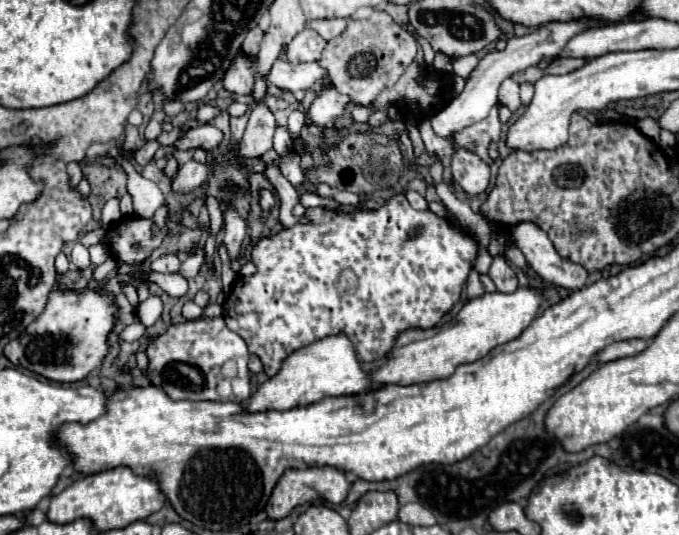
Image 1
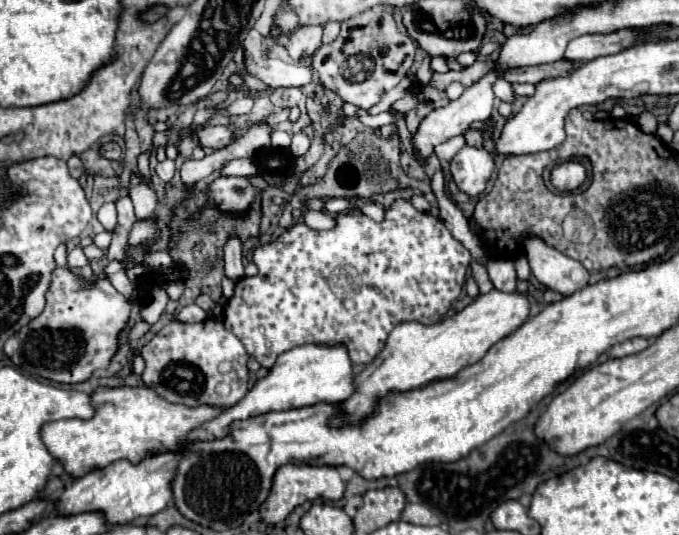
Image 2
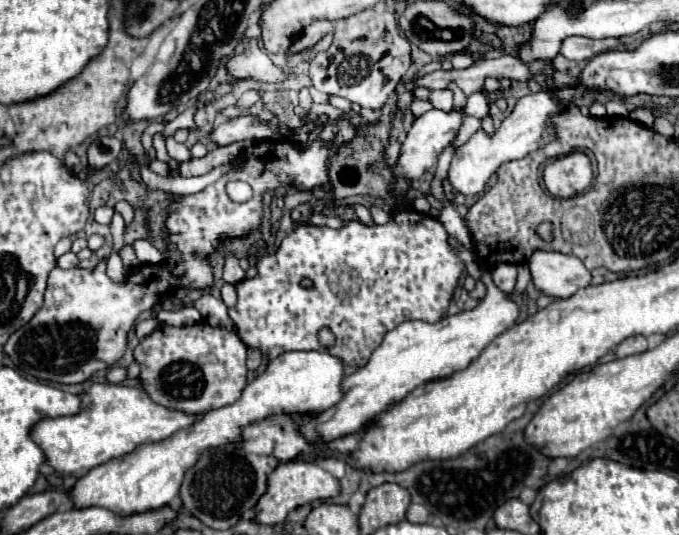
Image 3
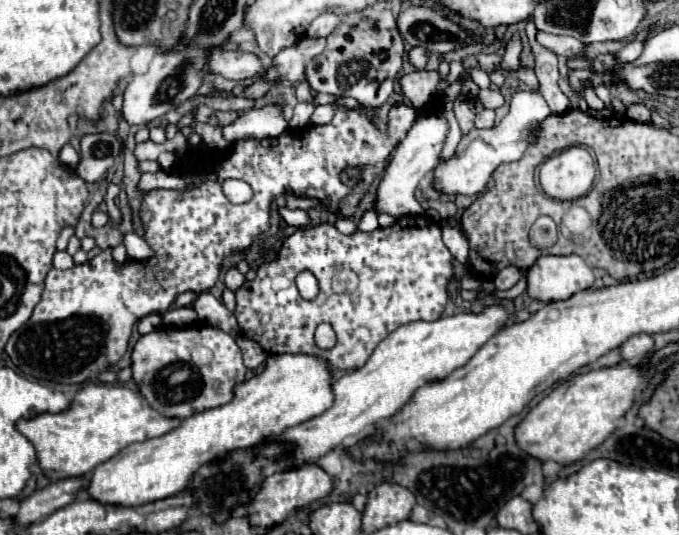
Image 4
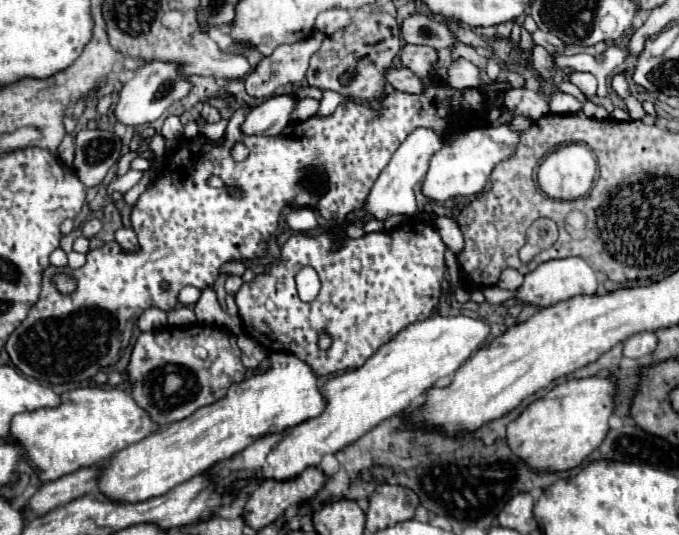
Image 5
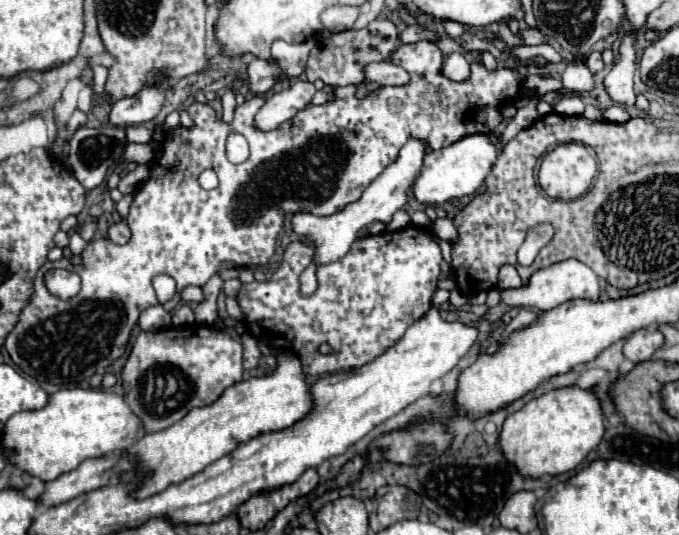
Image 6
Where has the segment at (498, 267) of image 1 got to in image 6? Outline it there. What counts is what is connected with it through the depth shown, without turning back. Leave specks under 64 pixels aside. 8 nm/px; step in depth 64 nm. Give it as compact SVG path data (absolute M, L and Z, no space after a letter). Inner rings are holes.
M502 264L498 274L498 288L520 288L522 280L512 264Z

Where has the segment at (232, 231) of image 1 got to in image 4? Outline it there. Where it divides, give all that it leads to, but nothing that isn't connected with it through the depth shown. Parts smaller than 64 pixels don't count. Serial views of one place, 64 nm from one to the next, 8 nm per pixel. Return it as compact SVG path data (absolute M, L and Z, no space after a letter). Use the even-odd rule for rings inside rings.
M230 268L224 282L226 282L226 288L228 288L228 290L236 292L236 290L246 282L246 278L244 278L244 274L240 274L236 268Z

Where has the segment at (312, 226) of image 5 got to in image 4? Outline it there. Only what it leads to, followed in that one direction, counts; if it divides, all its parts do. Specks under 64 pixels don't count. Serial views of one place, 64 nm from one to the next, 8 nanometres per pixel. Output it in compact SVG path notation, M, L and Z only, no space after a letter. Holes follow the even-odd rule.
M284 208L280 214L282 214L282 218L286 220L288 226L304 228L304 226L310 224L310 216L308 216L306 210L288 210L288 208Z

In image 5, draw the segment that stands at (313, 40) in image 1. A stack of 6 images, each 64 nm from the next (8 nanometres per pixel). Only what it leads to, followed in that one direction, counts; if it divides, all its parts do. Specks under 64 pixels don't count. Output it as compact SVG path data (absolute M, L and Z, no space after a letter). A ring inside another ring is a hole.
M332 8L332 10L322 12L322 14L316 18L316 30L318 30L318 32L324 32L326 36L330 36L332 32L336 32L336 30L340 30L340 28L346 28L350 22L352 22L350 10Z

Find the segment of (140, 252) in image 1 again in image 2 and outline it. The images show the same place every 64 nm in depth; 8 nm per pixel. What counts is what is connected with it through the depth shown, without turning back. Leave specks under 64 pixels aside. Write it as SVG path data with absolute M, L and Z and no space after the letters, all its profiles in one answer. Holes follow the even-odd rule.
M144 220L144 222L136 222L132 232L130 232L130 238L128 238L128 244L134 244L134 246L146 246L146 240L156 236L154 232L154 226L152 222Z

